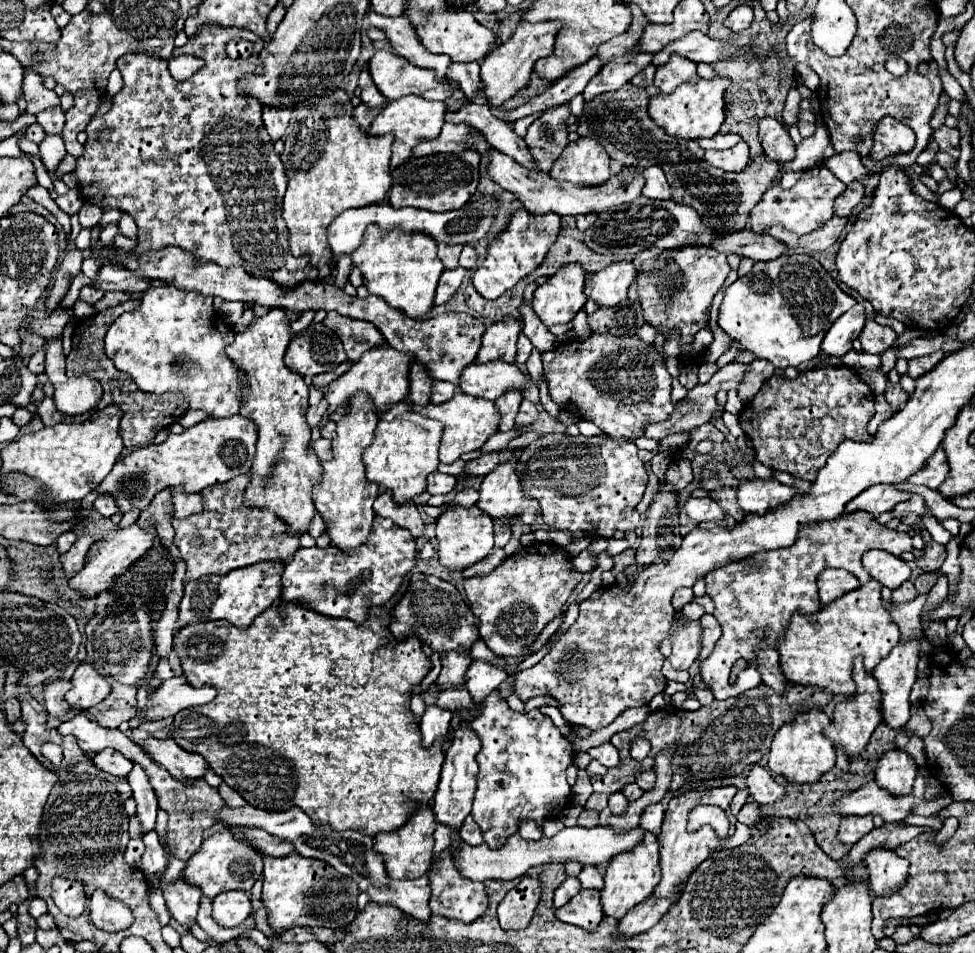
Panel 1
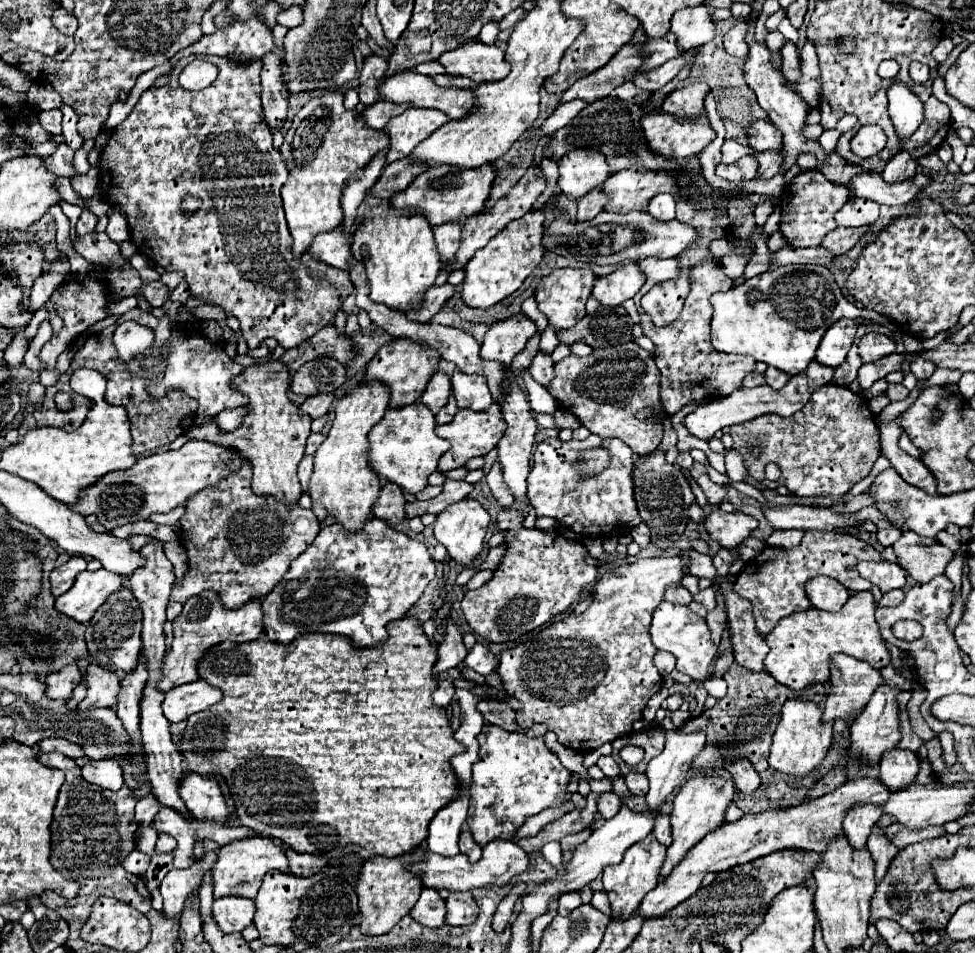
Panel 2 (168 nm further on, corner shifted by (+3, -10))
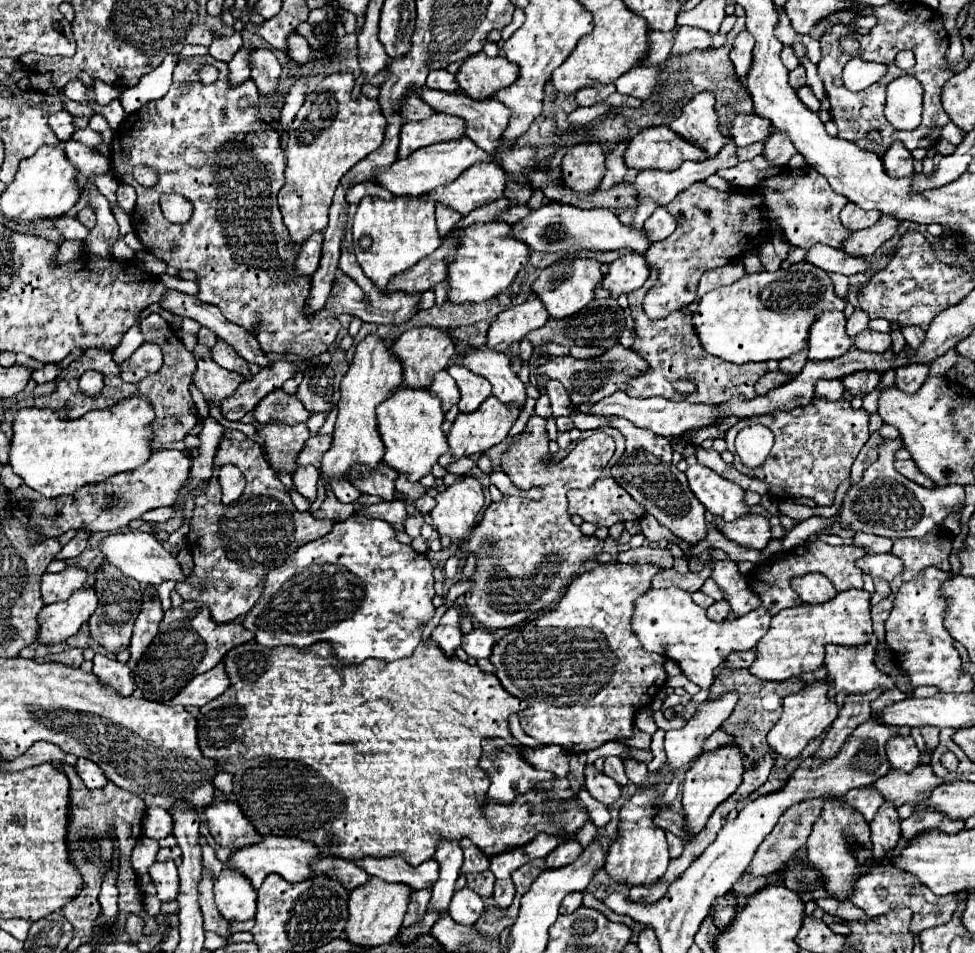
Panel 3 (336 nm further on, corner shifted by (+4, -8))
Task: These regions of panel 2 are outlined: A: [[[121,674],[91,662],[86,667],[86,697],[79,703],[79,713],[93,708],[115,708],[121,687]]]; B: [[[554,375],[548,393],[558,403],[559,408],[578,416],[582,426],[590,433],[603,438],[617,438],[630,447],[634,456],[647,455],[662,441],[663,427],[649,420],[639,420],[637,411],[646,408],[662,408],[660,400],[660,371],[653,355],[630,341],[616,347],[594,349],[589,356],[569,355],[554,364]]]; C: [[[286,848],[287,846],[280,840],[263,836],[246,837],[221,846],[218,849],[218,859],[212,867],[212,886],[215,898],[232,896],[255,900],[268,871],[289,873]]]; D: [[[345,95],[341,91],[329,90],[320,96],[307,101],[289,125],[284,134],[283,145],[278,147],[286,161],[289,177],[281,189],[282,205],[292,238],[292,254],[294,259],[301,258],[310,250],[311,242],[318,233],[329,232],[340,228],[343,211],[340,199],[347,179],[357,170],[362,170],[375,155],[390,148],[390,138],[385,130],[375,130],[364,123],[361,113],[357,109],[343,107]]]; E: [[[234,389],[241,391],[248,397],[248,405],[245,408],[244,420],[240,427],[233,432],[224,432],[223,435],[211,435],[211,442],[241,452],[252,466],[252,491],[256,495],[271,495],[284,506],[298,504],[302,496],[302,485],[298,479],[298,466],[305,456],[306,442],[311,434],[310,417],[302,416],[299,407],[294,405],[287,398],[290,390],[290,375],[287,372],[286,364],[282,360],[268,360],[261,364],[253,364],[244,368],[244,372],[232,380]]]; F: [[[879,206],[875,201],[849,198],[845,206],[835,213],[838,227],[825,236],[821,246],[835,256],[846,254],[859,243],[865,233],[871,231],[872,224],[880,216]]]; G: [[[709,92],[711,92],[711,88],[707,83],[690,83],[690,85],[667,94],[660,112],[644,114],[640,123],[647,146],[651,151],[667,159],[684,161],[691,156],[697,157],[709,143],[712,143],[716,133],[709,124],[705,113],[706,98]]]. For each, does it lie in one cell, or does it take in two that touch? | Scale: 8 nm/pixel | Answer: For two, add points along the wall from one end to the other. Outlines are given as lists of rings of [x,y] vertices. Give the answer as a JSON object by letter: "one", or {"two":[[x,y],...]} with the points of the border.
{"A":"one","B":"one","C":"one","D":"one","E":"one","F":{"two":[[871,224],[863,224],[857,227],[838,227]]},"G":{"two":[[661,111],[667,112],[677,119],[694,118],[704,113]]}}

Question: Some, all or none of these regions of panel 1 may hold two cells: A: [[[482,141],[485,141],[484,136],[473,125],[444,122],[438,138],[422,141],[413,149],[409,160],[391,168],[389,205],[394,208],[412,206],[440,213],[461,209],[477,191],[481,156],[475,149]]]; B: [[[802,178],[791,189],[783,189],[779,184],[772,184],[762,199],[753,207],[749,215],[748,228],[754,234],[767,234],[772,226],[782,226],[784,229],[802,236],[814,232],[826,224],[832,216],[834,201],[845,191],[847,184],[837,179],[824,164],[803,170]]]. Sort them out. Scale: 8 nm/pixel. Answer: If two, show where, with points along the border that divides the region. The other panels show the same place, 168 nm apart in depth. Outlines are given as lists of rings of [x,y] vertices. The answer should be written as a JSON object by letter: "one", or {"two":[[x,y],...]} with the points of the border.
{"A":{"two":[[474,150],[468,148],[459,153],[444,151],[412,156]]},"B":"one"}

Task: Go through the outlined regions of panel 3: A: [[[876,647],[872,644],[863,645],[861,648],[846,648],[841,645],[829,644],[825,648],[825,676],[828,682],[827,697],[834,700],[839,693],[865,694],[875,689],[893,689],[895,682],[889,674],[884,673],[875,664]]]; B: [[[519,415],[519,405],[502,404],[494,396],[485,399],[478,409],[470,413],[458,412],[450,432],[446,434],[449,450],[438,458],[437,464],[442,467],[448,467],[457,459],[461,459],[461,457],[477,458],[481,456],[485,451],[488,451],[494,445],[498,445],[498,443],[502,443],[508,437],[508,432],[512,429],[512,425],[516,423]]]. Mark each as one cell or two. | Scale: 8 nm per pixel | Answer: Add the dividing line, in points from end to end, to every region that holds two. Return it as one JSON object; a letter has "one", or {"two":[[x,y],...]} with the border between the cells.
{"A":"one","B":"one"}

